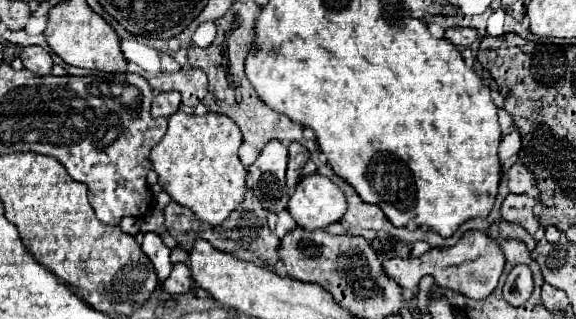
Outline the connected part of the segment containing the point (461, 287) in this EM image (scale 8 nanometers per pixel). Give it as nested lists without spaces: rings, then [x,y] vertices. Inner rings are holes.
[[[469,230],[467,234],[463,234],[463,238],[459,238],[459,242],[455,246],[431,248],[429,252],[425,252],[419,258],[383,260],[385,272],[395,282],[399,282],[405,290],[417,290],[419,280],[425,274],[431,274],[435,278],[437,286],[457,290],[457,292],[461,292],[469,298],[475,298],[475,300],[483,300],[495,290],[495,286],[501,278],[503,266],[505,266],[505,256],[503,256],[499,244],[491,238],[487,238],[487,234],[481,230]]]

